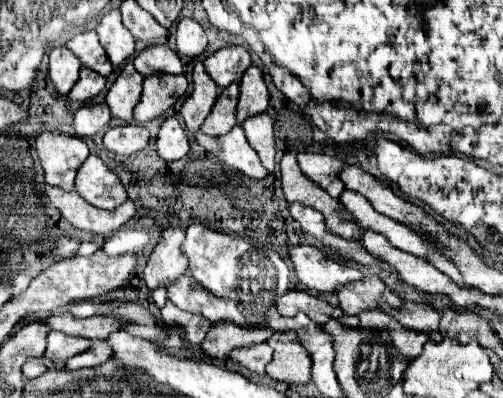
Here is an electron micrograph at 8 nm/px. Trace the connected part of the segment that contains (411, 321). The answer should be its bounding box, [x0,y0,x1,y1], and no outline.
[380,303,444,343]

